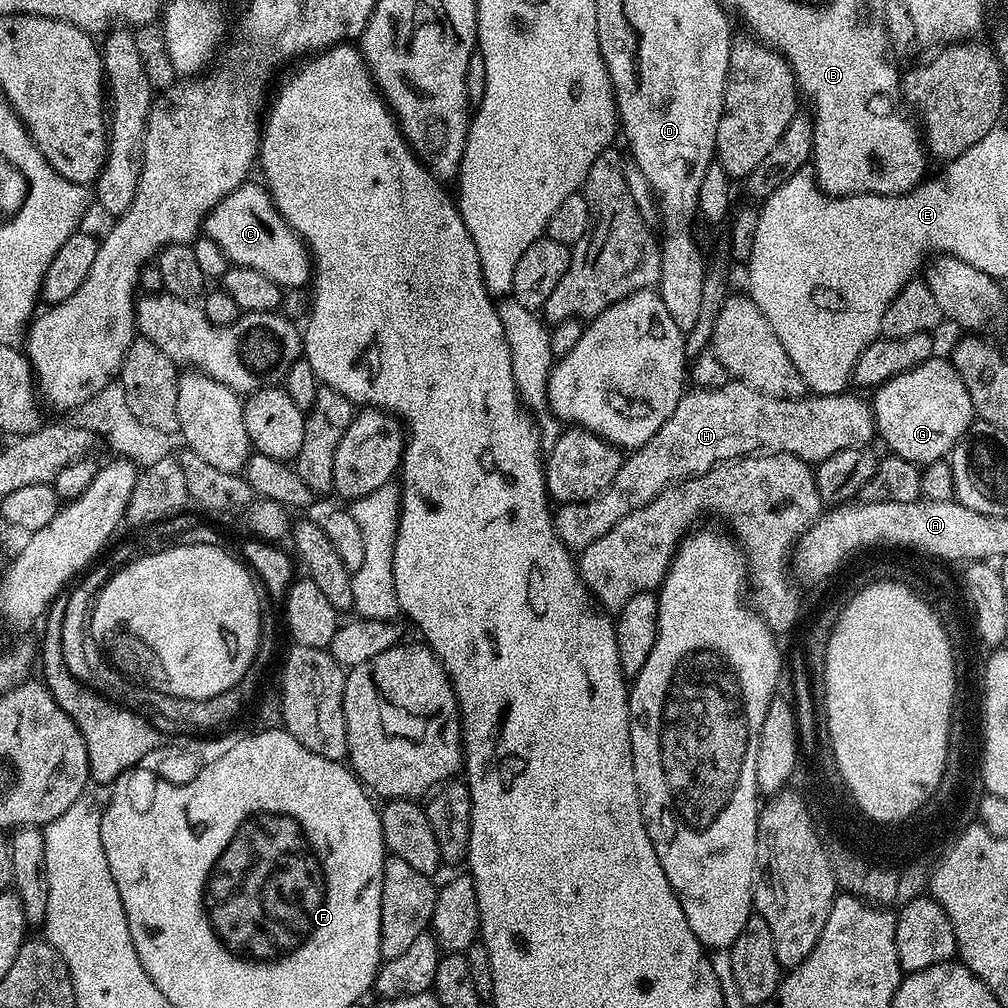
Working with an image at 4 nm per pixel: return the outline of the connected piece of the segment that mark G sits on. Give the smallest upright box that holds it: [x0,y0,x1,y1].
[870,358,974,466]

